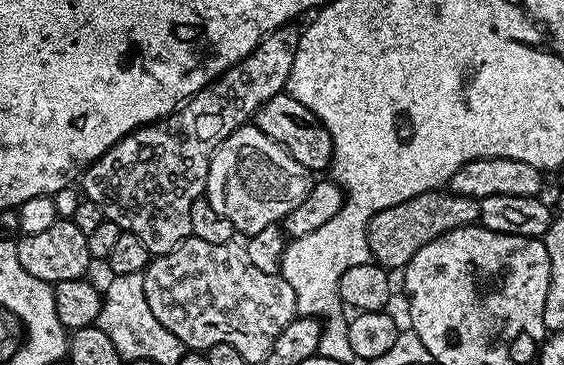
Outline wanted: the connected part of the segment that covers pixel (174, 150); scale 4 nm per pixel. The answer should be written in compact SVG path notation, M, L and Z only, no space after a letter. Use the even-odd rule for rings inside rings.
M289 23L281 29L267 33L258 43L258 47L254 47L254 51L246 55L246 59L227 69L207 89L189 97L176 112L168 114L163 121L144 125L114 143L114 147L107 149L93 165L84 170L83 196L98 203L105 218L118 223L121 231L138 235L138 239L146 243L149 254L169 253L175 245L185 241L190 235L190 207L195 201L201 200L205 192L210 162L216 149L233 131L249 124L255 118L258 107L266 103L266 99L274 99L274 95L287 90L290 67L294 67L294 55L300 49L301 30L295 29L296 27Z

